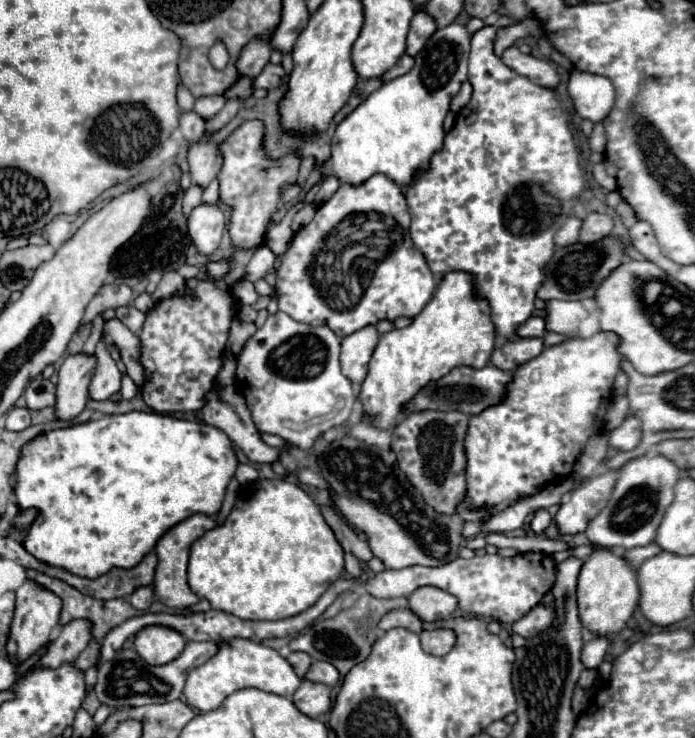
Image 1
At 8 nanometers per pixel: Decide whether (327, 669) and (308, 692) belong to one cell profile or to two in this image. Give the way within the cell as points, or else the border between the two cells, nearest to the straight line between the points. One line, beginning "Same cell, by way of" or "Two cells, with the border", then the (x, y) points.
Two cells, with the border (304, 679), (311, 680), (311, 682), (314, 683), (326, 684), (327, 686), (330, 686), (332, 688)

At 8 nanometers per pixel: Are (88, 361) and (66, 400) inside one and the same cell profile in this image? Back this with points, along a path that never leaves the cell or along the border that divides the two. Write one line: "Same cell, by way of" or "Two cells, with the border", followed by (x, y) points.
Same cell, by way of (66, 395)

